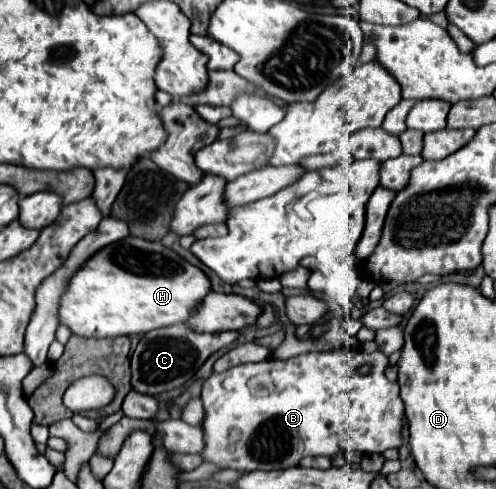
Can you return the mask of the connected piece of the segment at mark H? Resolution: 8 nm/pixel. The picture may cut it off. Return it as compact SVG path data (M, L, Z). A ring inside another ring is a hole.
M128 236L110 246L104 246L92 254L70 278L66 278L64 294L60 296L58 322L68 326L72 334L84 338L108 338L108 336L128 336L128 334L146 334L154 328L164 328L180 324L190 316L190 310L202 302L210 292L210 280L204 272L184 258L180 258L170 248L160 242L150 242L144 238Z

